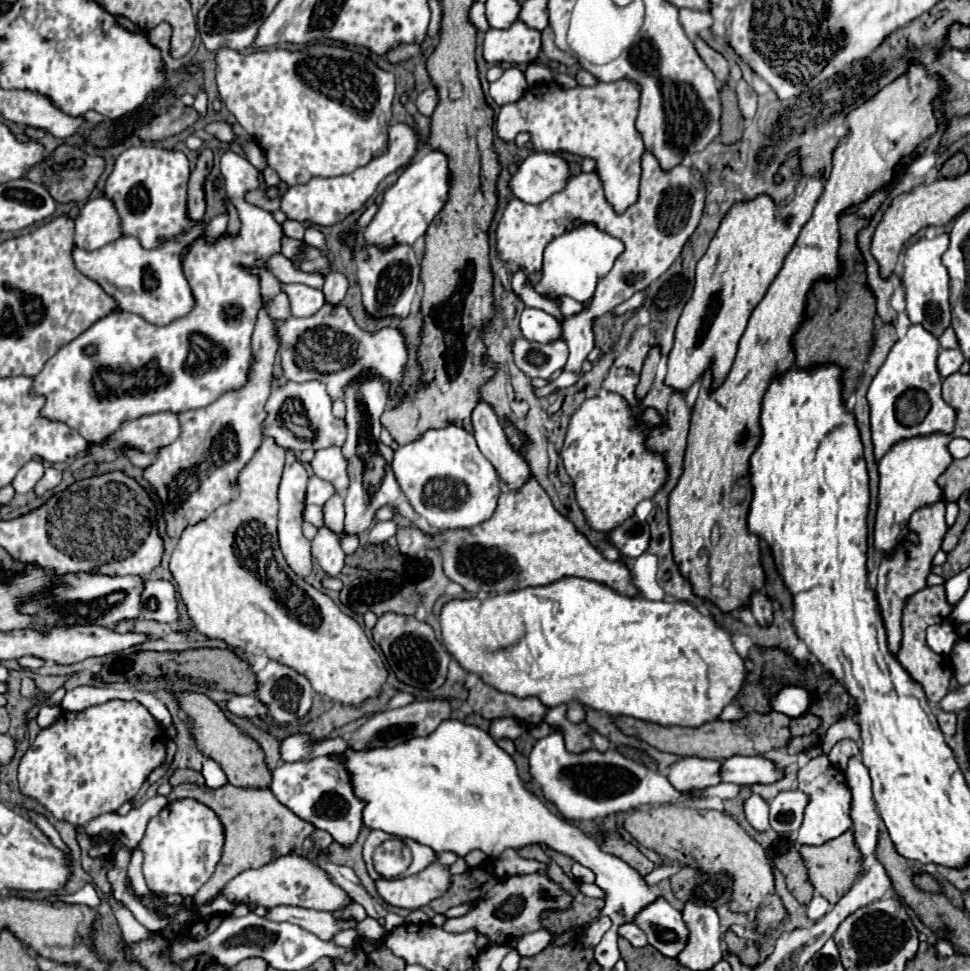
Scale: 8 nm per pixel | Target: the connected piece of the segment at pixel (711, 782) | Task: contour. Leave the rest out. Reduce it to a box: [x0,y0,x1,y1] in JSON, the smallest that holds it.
[668,758,722,790]

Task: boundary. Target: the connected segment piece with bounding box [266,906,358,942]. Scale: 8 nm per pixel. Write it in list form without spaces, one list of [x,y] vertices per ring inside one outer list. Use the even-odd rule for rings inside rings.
[[[274,906],[270,908],[266,918],[274,922],[298,924],[300,928],[316,934],[320,940],[326,942],[332,940],[340,930],[350,930],[358,926],[354,918],[338,918],[336,914],[330,912],[318,912],[318,910],[298,908],[298,906]]]

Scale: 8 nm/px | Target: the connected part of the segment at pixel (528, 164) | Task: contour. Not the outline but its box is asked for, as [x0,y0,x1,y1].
[510,152,570,204]

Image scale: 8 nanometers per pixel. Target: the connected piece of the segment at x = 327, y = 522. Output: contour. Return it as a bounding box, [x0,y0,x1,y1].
[322,494,344,532]

